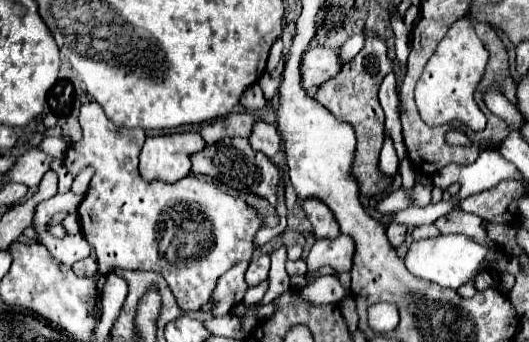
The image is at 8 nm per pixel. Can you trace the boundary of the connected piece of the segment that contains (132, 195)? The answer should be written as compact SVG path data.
M97 101L81 105L79 123L83 127L83 137L67 149L63 165L73 175L77 175L85 167L95 169L87 195L81 201L77 213L83 237L95 249L99 273L105 275L111 267L157 271L165 275L165 281L173 291L177 305L183 311L201 309L201 305L209 301L209 295L215 289L217 279L225 271L229 271L239 261L251 261L257 249L253 239L257 231L263 227L265 219L243 199L221 193L215 185L193 175L187 175L171 185L161 183L157 179L153 181L141 179L139 151L145 143L145 131L117 127L113 121L109 121L105 111L101 111L101 105Z

